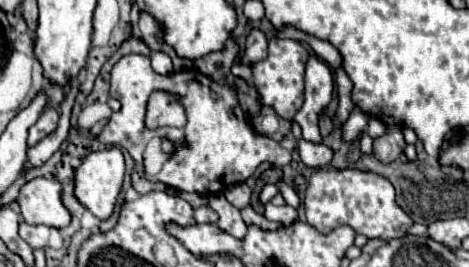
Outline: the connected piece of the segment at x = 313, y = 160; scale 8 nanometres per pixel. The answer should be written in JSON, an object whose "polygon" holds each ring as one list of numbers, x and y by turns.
{"polygon":[[304,138,298,142,298,152,300,152,300,160,308,168,322,168,322,166,330,164,330,160,332,160,332,150,328,146,322,143,315,144]]}

